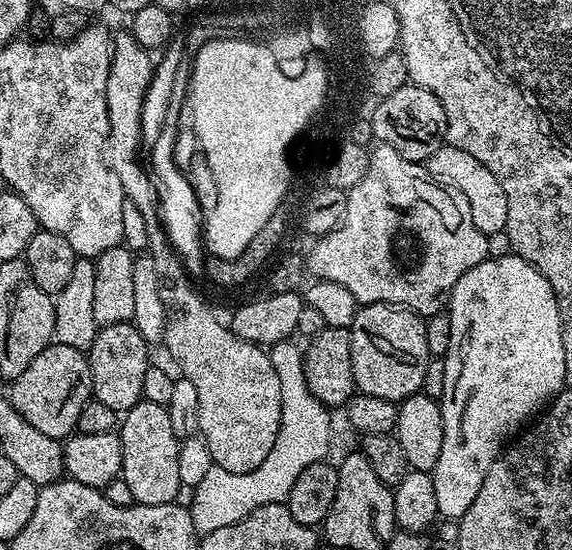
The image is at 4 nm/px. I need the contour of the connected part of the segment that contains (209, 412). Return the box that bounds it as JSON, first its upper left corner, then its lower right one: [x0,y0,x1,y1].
[107,32,281,473]

